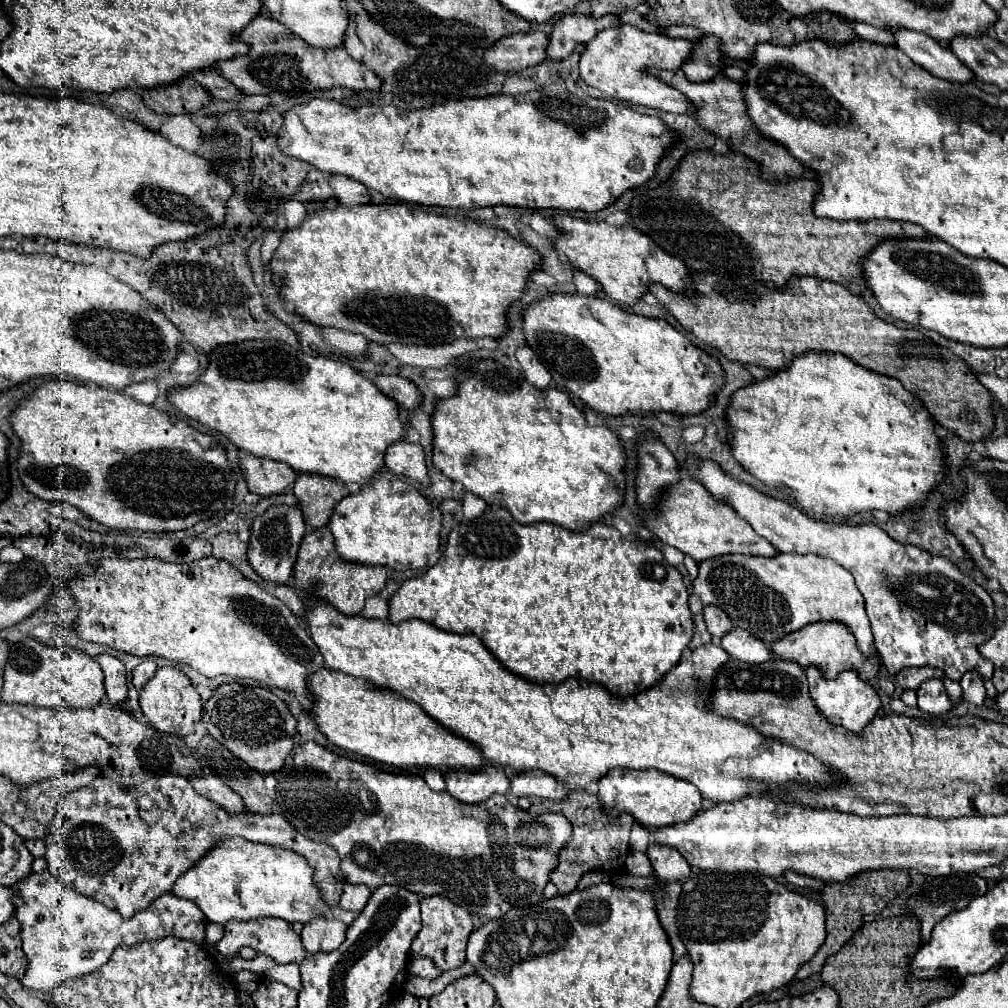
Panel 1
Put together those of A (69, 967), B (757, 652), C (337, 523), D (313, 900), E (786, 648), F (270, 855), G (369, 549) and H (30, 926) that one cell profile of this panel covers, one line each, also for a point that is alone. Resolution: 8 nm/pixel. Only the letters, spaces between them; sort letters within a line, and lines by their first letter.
A H
B
C G
D F
E

